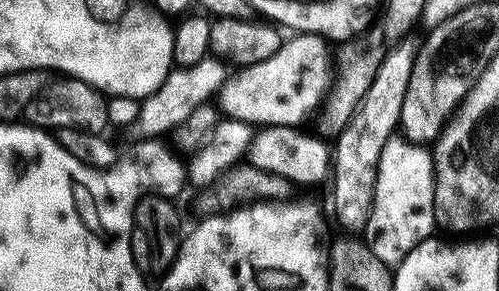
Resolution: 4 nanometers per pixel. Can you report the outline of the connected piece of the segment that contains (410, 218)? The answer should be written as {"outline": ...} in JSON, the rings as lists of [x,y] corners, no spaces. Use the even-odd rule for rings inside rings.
{"outline":[[[393,136],[380,153],[374,198],[364,229],[366,245],[384,260],[388,267],[398,263],[416,248],[416,244],[435,233],[434,156],[425,145],[411,142],[405,136]]]}

